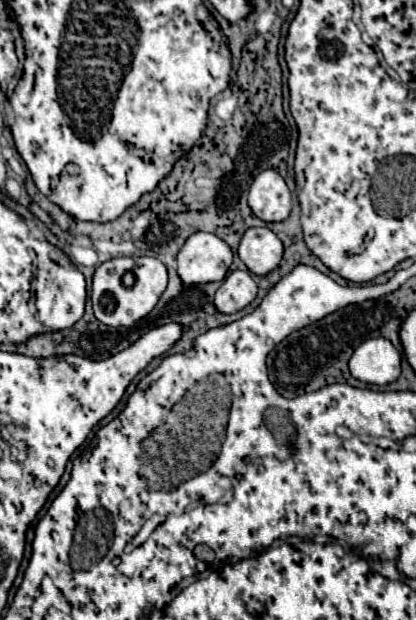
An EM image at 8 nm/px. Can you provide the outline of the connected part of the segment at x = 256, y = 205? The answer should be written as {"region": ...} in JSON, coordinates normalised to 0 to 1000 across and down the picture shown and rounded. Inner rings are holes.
{"region":[[[635,274],[601,300],[596,332],[635,358],[678,358],[697,348],[702,313],[663,274]]]}

